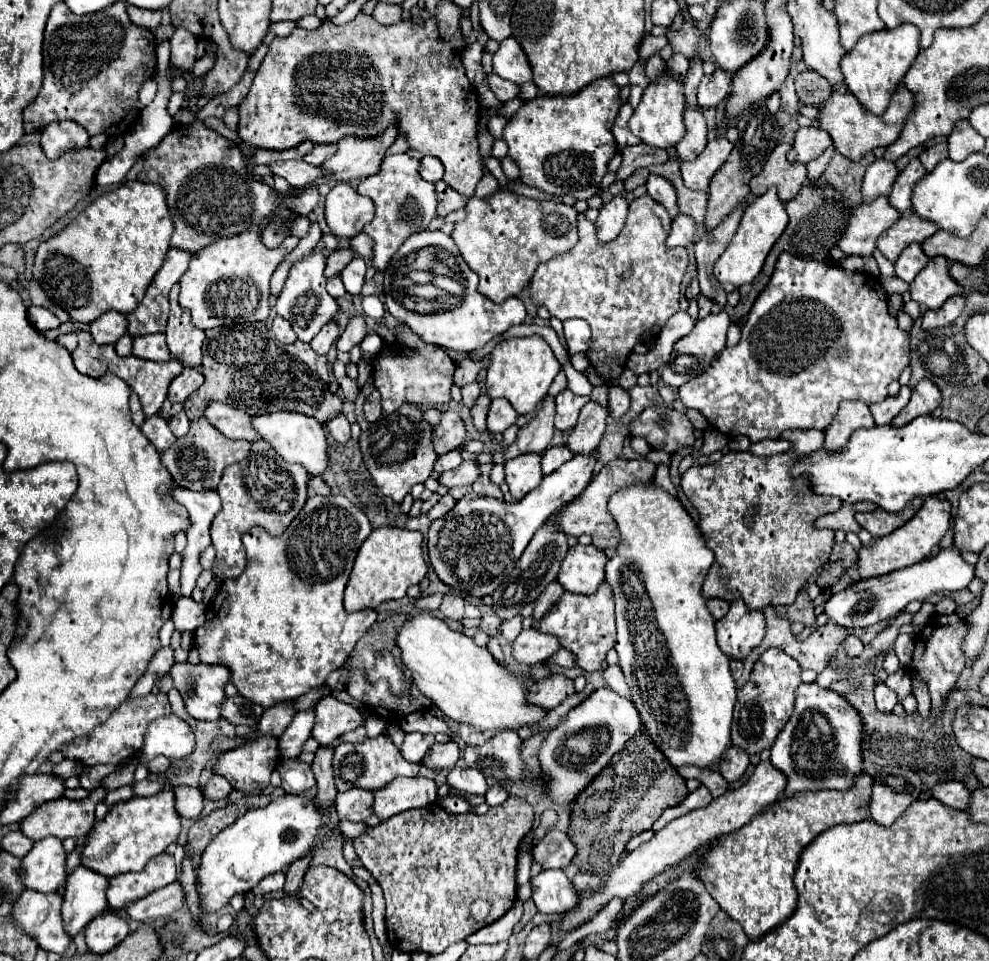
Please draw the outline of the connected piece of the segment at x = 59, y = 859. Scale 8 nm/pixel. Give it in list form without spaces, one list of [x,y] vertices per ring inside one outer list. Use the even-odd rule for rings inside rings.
[[[44,838],[34,842],[32,850],[22,858],[22,884],[36,892],[56,892],[66,878],[66,852],[62,840]]]

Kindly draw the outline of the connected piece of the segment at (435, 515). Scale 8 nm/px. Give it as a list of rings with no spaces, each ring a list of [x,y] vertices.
[[[450,494],[442,496],[442,498],[432,506],[432,510],[428,512],[428,518],[430,518],[430,520],[438,520],[438,518],[442,518],[446,512],[450,512],[450,510],[454,508],[454,504],[456,504],[456,500],[454,500]]]

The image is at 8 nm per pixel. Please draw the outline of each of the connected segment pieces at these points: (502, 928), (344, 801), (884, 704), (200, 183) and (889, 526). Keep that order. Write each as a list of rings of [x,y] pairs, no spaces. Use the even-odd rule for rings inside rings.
[[[518,900],[518,902],[504,914],[502,920],[492,922],[492,924],[480,928],[480,930],[474,932],[470,938],[466,938],[466,942],[468,942],[468,944],[494,944],[494,942],[498,942],[498,940],[508,940],[510,934],[512,934],[512,930],[514,930],[514,926],[516,926],[518,920],[520,920],[520,916],[522,916],[522,902]]]
[[[348,790],[336,796],[336,814],[340,820],[362,822],[374,814],[372,810],[372,792],[370,790]]]
[[[878,682],[874,688],[874,698],[876,706],[880,712],[892,712],[892,708],[898,704],[898,696],[894,690],[890,690],[884,682]]]
[[[202,120],[174,126],[156,148],[148,150],[138,180],[158,184],[166,190],[168,208],[174,220],[170,246],[182,246],[190,252],[202,250],[222,236],[234,236],[250,230],[254,224],[262,224],[282,206],[284,198],[288,198],[286,194],[274,198],[266,184],[250,180],[244,172],[238,146],[206,128]]]
[[[914,498],[898,514],[890,514],[890,512],[886,512],[882,508],[876,508],[874,512],[858,512],[856,520],[874,538],[882,538],[882,536],[890,534],[890,530],[896,530],[896,528],[904,526],[918,512],[918,508],[922,506],[922,502],[924,502],[924,498]]]

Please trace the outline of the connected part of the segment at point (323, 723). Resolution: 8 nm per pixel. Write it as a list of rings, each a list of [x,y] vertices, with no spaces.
[[[324,696],[316,704],[316,724],[312,736],[320,744],[330,744],[338,736],[362,726],[362,714],[358,708],[336,700],[334,696]]]

